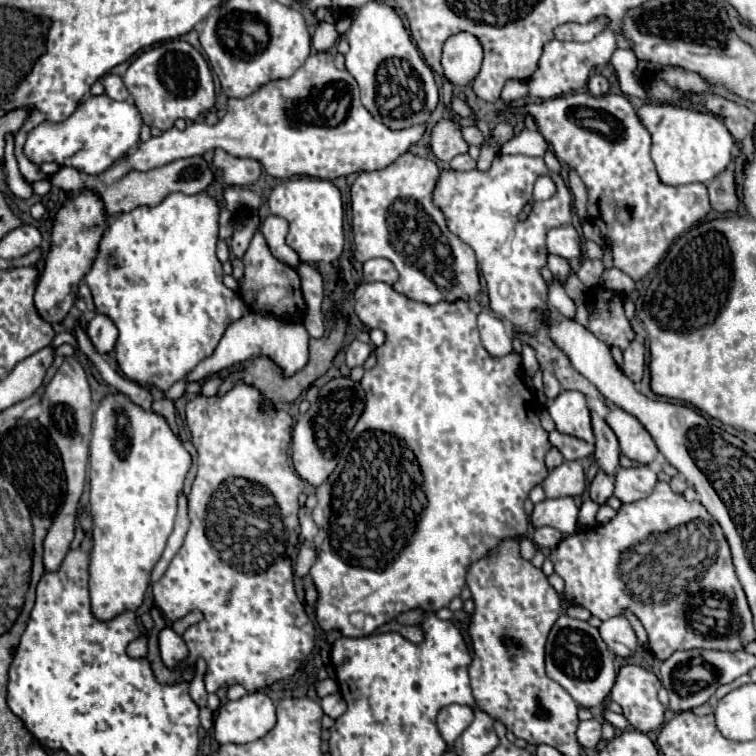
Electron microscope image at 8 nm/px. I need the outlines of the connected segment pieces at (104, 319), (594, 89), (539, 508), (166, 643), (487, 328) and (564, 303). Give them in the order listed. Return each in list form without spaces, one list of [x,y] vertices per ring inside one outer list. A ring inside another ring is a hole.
[[[95,314],[95,318],[89,322],[87,326],[87,334],[91,338],[91,342],[95,344],[97,352],[107,354],[115,348],[117,342],[117,326],[113,324],[113,320],[105,314]]]
[[[595,74],[593,78],[589,78],[589,92],[593,96],[597,96],[599,92],[607,92],[607,78],[601,74]]]
[[[571,496],[543,500],[543,502],[535,504],[531,524],[535,528],[553,526],[553,528],[559,528],[559,532],[563,532],[563,534],[573,534],[575,526],[577,526],[577,514],[579,514],[579,508]]]
[[[163,628],[159,632],[159,652],[161,652],[161,658],[167,668],[173,668],[179,660],[183,660],[187,656],[185,642],[171,628]]]
[[[483,310],[483,312],[479,312],[477,324],[479,324],[483,346],[487,348],[487,352],[491,356],[505,356],[513,350],[511,334],[507,334],[507,326],[499,316]]]
[[[561,280],[549,282],[549,294],[547,294],[547,302],[551,304],[551,308],[559,310],[559,314],[575,318],[575,302],[567,296],[565,292],[565,284]]]

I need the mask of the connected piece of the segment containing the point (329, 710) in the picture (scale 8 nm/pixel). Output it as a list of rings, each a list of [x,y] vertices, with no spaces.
[[[331,694],[331,696],[325,696],[325,698],[321,700],[321,708],[323,708],[323,712],[325,712],[327,716],[339,718],[339,716],[345,712],[347,704],[345,704],[345,700],[341,698],[341,694]]]

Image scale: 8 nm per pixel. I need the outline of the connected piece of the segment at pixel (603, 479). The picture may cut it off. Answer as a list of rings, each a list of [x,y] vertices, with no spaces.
[[[601,468],[597,470],[597,474],[589,486],[589,492],[591,492],[591,500],[595,500],[597,504],[605,504],[605,500],[613,494],[613,482],[605,472],[601,472]]]

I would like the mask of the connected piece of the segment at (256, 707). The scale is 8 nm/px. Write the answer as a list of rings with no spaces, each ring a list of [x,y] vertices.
[[[251,692],[245,694],[241,700],[237,702],[227,702],[223,704],[217,712],[215,712],[215,738],[219,744],[227,744],[227,742],[235,742],[235,744],[247,744],[253,740],[263,738],[277,722],[275,716],[275,702],[263,694],[263,692]]]

